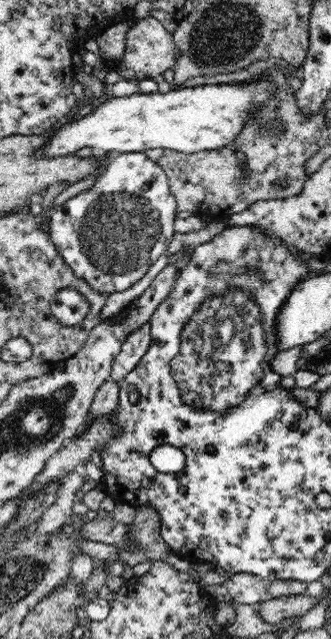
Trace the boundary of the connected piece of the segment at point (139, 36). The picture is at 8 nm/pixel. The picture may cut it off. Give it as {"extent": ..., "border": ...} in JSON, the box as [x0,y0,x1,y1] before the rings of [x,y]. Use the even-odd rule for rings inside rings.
{"extent":[110,16,176,81],"border":[[[148,16],[144,19],[135,20],[125,34],[125,53],[110,61],[110,69],[117,71],[120,79],[127,79],[127,81],[133,81],[133,79],[139,81],[145,77],[163,75],[167,69],[173,69],[176,63],[175,47],[173,35],[157,19]]]}

